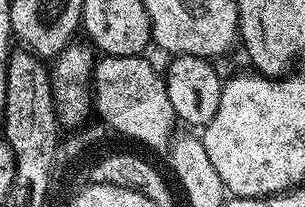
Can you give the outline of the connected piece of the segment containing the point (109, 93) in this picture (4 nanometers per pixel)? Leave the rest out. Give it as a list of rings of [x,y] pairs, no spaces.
[[[145,55],[140,57],[102,56],[93,67],[93,109],[96,116],[113,133],[122,133],[123,136],[130,137],[131,140],[138,141],[149,149],[165,151],[173,143],[175,136],[173,128],[178,128],[179,122],[171,107],[171,99],[167,99],[167,87],[162,70],[156,69],[147,58],[148,56]]]

